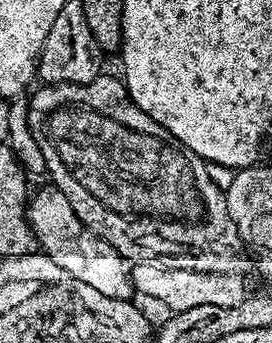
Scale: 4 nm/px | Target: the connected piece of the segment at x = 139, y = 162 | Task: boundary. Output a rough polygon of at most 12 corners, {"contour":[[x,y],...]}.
{"contour":[[108,74],[40,86],[51,183],[128,262],[250,268],[228,197]]}

